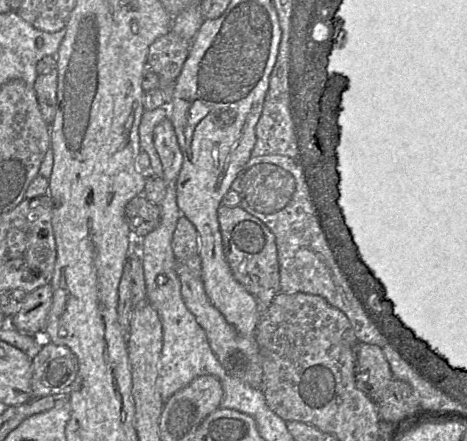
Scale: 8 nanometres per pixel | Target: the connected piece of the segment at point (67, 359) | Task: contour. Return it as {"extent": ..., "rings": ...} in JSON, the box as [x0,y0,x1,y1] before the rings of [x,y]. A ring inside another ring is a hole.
{"extent":[32,342,78,398],"rings":[[[52,342],[43,346],[32,359],[33,398],[68,390],[77,372],[78,360],[69,348]]]}

